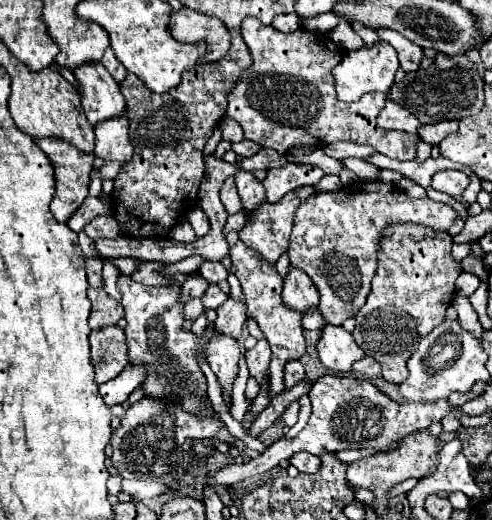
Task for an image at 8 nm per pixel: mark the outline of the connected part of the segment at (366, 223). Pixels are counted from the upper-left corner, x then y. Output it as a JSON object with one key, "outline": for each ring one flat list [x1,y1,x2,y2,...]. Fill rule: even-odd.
{"outline":[[381,180,373,182,355,182,351,186,343,186,335,192,317,192,311,198,307,198,297,214,295,214,295,226,291,232,289,242,289,262,293,268,301,268,315,284,321,302,319,312,327,324,341,326,347,318,353,318,357,310,365,304,365,298,371,290,371,280,377,270,377,248,383,236,383,230,393,224,421,224,433,230,449,230,455,224,457,212,449,204,433,202,431,198,409,198,399,186,389,186]]}

